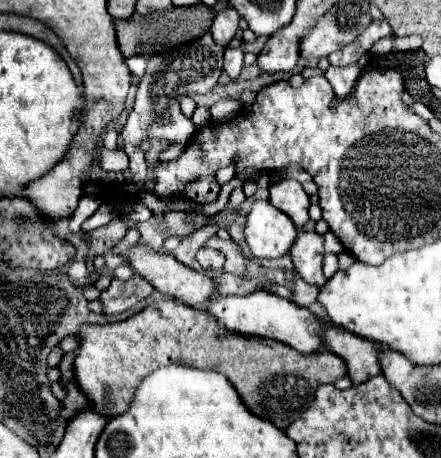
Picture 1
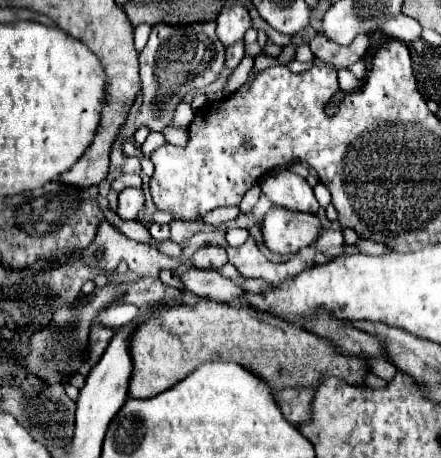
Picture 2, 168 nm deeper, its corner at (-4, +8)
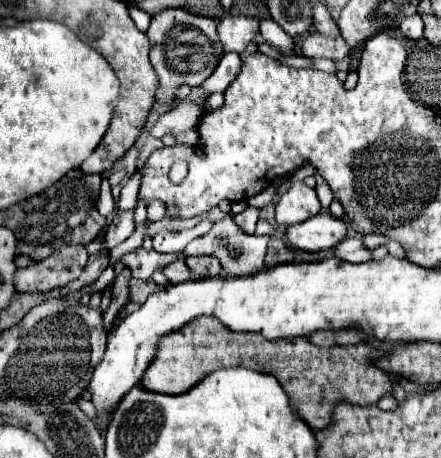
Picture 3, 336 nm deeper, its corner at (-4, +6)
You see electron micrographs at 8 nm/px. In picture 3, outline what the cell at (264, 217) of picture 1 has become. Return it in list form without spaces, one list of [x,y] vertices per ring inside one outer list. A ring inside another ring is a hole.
[[[316,214],[306,222],[286,226],[286,242],[304,252],[330,252],[346,236],[346,224],[332,214]]]

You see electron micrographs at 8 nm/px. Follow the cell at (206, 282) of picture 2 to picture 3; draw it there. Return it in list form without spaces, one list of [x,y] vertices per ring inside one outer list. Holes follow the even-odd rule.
[[[176,260],[170,266],[166,266],[164,274],[170,280],[170,284],[182,284],[182,282],[188,282],[188,280],[198,280],[198,276],[186,266],[184,260]]]

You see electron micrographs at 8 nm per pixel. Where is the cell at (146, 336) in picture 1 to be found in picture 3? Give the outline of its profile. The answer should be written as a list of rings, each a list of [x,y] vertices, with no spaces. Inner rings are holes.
[[[198,316],[192,322],[188,322],[186,326],[182,326],[180,330],[174,330],[170,334],[160,336],[158,342],[158,354],[154,356],[154,360],[150,362],[150,366],[146,368],[140,386],[144,390],[150,392],[158,392],[158,394],[182,394],[186,390],[190,390],[194,384],[198,384],[206,374],[218,370],[218,368],[228,368],[228,366],[244,366],[256,372],[264,372],[264,374],[272,374],[282,388],[286,390],[288,398],[290,398],[290,406],[292,410],[312,428],[312,430],[322,430],[324,426],[330,424],[330,412],[332,408],[342,402],[348,400],[352,404],[376,404],[384,394],[392,392],[392,382],[390,376],[386,372],[382,372],[380,368],[376,368],[372,364],[372,360],[376,358],[376,354],[380,354],[378,348],[370,346],[370,344],[356,344],[356,346],[332,346],[332,348],[320,348],[316,344],[312,344],[308,338],[304,336],[296,336],[296,338],[278,338],[278,340],[268,340],[258,332],[234,332],[228,326],[224,326],[218,318],[214,316]]]

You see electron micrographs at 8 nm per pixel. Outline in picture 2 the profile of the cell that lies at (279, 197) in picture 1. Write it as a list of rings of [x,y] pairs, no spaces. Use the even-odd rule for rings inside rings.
[[[282,170],[278,174],[266,176],[260,188],[262,194],[274,206],[296,210],[296,212],[310,212],[310,214],[316,214],[320,208],[310,184],[304,178],[292,174],[290,170]]]

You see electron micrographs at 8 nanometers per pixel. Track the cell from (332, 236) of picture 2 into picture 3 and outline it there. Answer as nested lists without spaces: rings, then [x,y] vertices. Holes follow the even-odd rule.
[[[346,238],[332,252],[336,258],[346,260],[346,262],[368,262],[370,260],[370,250],[362,244],[360,238]]]

